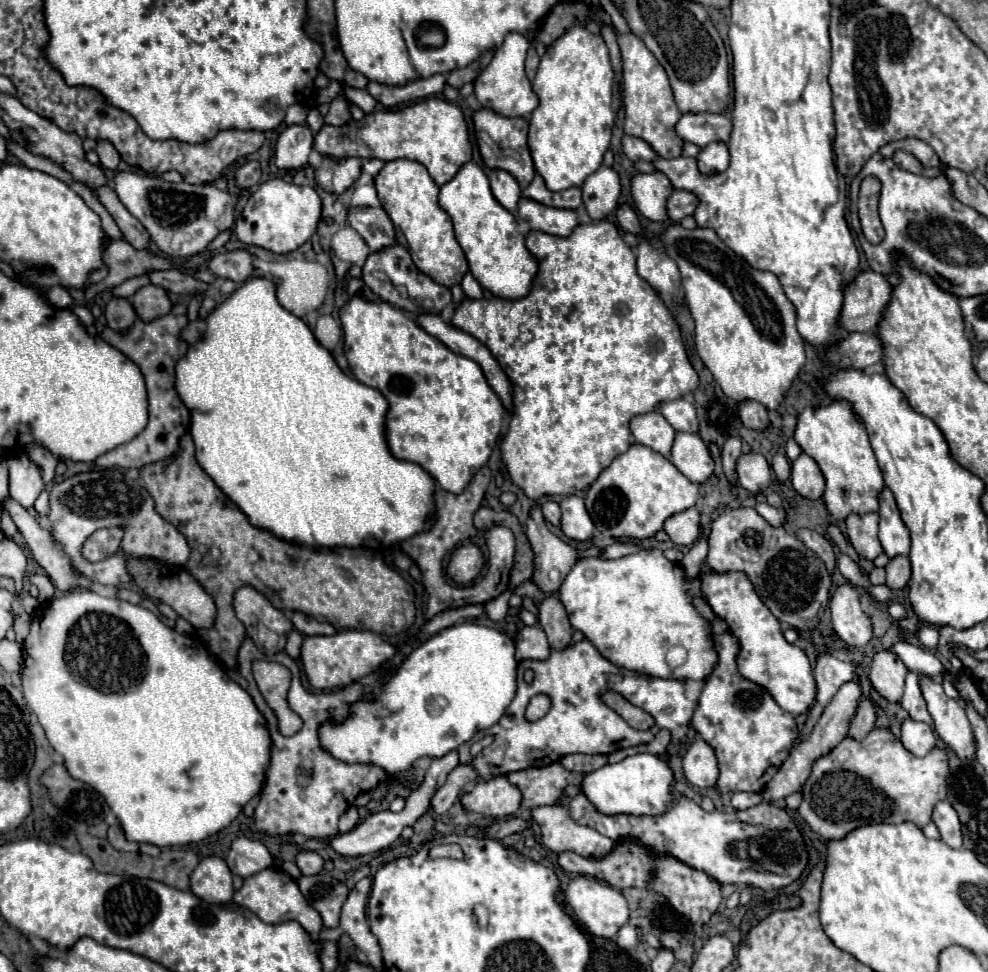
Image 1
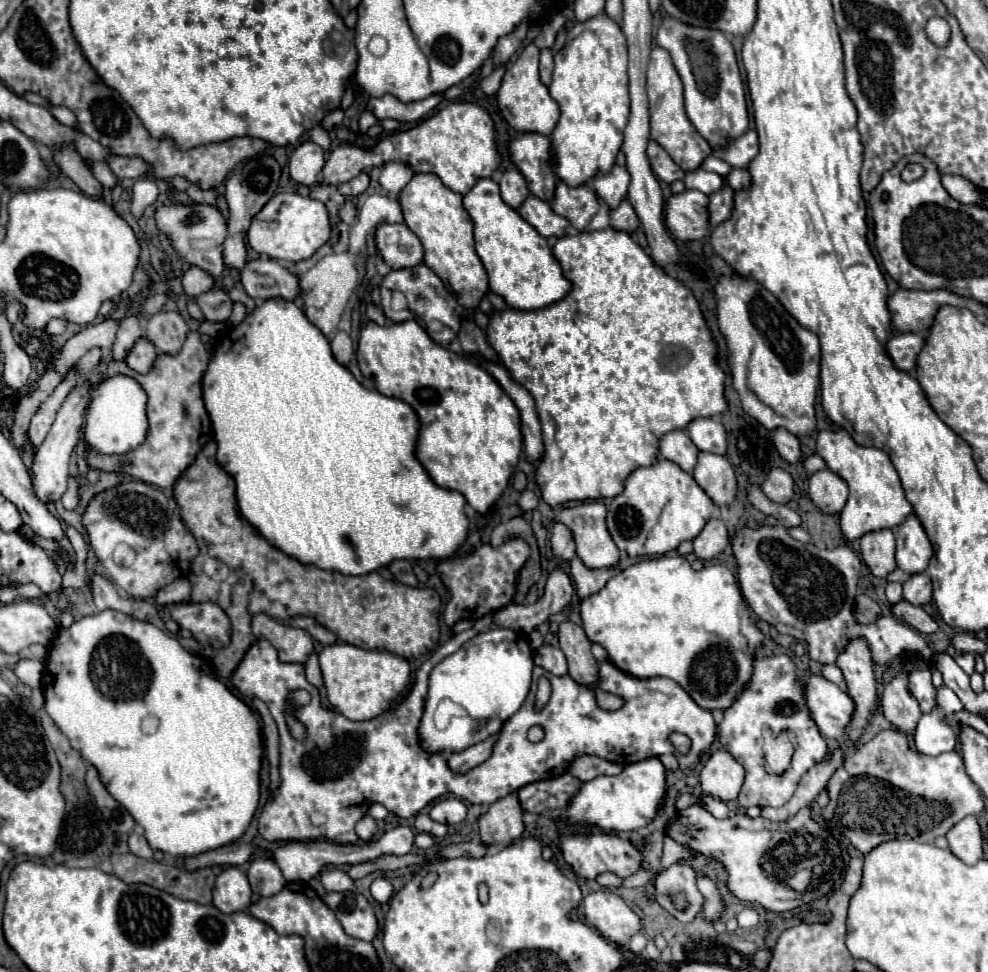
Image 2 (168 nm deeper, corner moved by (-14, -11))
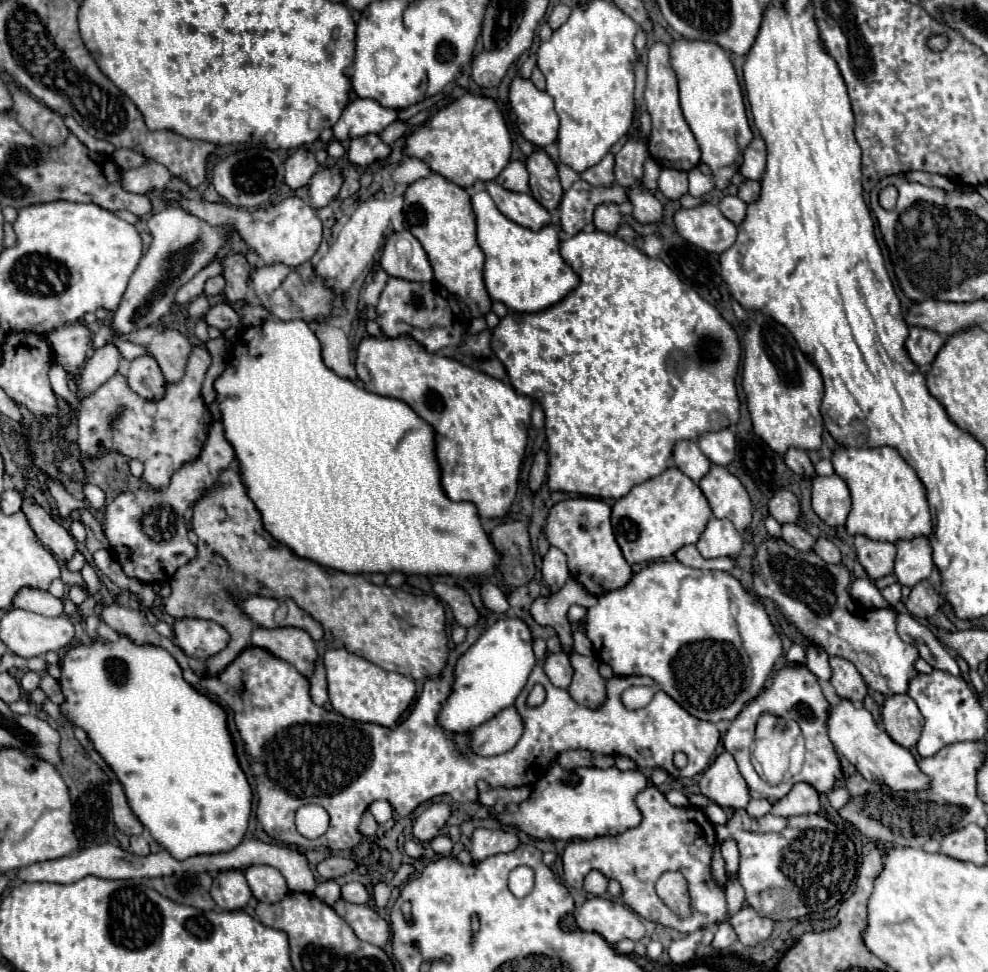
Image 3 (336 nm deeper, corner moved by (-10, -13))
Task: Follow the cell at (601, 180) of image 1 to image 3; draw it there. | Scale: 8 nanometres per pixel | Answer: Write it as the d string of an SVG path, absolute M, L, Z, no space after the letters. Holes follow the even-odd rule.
M606 155L598 165L586 169L584 173L580 173L580 177L584 181L588 181L590 185L596 187L614 187L616 179L614 179L614 155Z

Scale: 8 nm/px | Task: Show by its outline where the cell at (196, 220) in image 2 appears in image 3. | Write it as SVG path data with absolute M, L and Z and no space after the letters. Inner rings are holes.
M210 277L208 281L206 281L206 285L204 285L204 293L206 295L218 295L218 293L222 293L224 291L224 279L222 277Z

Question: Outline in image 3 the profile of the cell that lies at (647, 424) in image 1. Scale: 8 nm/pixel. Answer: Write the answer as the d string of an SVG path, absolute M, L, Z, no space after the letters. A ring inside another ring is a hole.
M678 441L672 451L672 461L694 483L698 483L710 471L712 465L708 457L698 449L696 441Z

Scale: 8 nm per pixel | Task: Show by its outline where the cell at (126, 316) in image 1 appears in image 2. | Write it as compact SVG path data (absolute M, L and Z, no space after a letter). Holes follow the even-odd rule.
M138 339L136 345L132 347L132 351L126 355L126 363L130 369L134 369L136 373L146 373L150 371L150 367L154 365L154 359L158 357L156 347L148 341L148 339Z

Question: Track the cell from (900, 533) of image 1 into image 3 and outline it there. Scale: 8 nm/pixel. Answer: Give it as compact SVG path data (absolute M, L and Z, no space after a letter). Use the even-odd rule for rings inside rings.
M914 537L914 539L900 539L896 543L898 555L894 573L902 585L916 585L918 581L924 581L932 575L934 563L932 563L932 547L928 537Z

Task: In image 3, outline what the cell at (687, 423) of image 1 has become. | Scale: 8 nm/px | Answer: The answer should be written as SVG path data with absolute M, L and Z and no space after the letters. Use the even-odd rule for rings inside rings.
M730 429L702 433L698 447L712 463L726 467L734 459L734 433Z

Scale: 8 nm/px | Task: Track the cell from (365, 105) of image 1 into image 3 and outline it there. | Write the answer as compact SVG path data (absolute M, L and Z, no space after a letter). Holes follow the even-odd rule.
M368 133L362 137L354 137L350 141L350 163L358 167L366 167L376 159L386 159L390 155L390 147L380 141L378 135Z

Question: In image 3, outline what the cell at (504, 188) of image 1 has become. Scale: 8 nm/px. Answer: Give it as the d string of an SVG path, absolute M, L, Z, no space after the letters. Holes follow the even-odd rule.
M510 161L508 167L496 177L496 183L508 191L520 191L520 193L530 193L528 189L528 171L524 163L520 161Z

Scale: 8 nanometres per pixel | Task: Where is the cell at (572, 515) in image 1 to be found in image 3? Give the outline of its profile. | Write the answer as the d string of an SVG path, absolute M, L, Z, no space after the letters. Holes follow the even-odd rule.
M578 497L556 503L546 519L546 539L550 541L550 545L566 553L572 577L596 597L610 589L626 585L626 581L630 581L632 577L632 569L622 557L622 551L618 549L618 543L612 533L610 507L600 499Z

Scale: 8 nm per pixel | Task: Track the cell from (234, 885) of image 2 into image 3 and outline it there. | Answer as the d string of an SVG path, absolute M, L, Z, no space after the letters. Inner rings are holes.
M236 869L220 871L214 879L210 895L212 895L214 903L224 911L242 909L252 897L244 873L236 871Z

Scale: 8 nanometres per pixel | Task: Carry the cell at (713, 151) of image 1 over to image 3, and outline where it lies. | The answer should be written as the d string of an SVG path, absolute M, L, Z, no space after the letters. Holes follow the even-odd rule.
M744 181L740 187L738 187L738 197L746 203L750 201L756 201L758 199L758 193L760 193L760 181Z

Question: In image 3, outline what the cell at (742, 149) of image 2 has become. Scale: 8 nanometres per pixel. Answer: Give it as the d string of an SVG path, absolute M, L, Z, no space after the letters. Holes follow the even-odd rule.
M754 137L750 141L750 145L742 151L742 165L740 165L740 173L746 179L760 179L764 173L764 165L766 165L766 147L762 137Z

